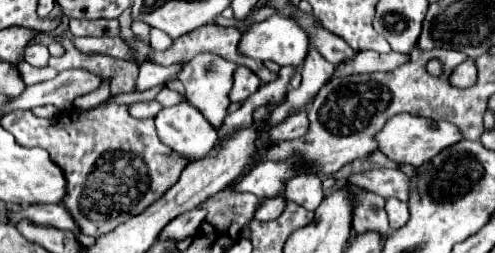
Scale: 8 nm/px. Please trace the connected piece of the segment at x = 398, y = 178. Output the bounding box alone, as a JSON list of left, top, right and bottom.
[349,169,409,201]

